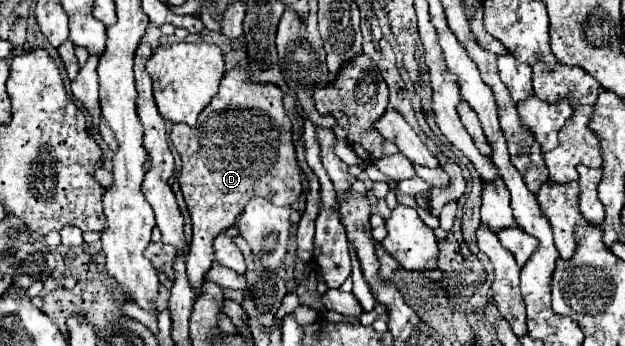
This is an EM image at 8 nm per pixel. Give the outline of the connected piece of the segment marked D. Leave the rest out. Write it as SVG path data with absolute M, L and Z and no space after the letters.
M233 68L223 76L219 92L199 114L195 128L173 126L171 142L183 160L179 184L193 220L187 278L197 294L215 260L211 258L215 236L235 224L249 198L261 196L277 206L291 206L299 198L301 170L295 162L291 134L293 126L283 108L281 88L249 82L249 72L243 68Z

